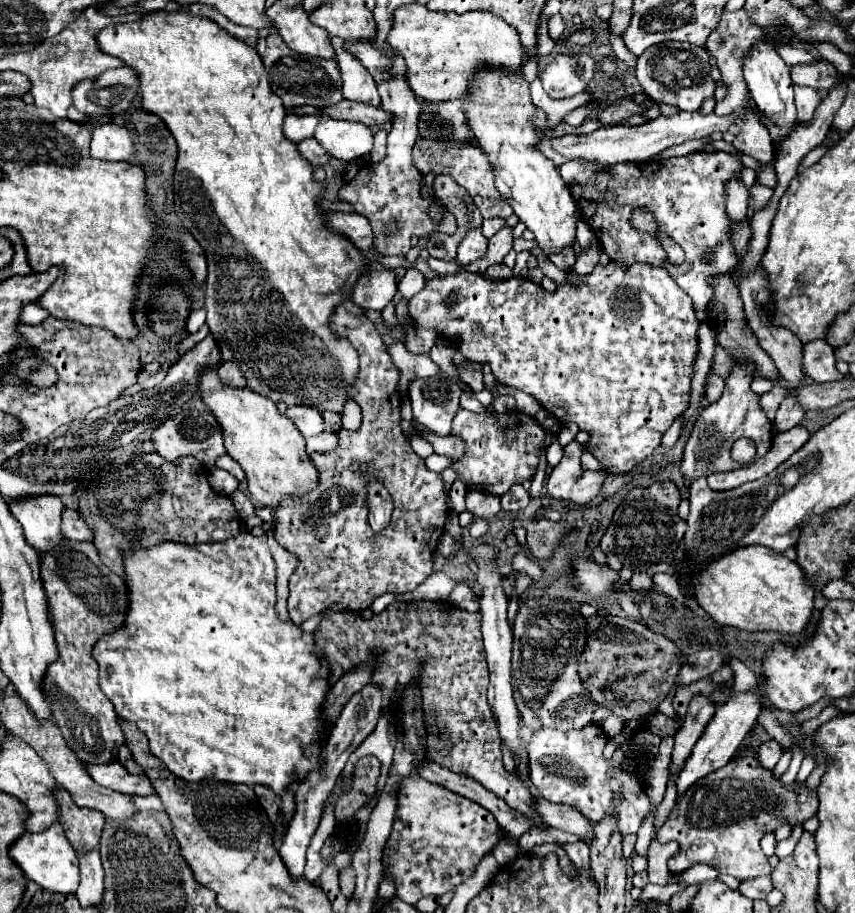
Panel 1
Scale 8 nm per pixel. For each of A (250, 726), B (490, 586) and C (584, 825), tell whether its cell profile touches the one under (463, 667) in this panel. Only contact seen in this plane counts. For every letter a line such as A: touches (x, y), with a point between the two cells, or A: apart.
A: touches (325, 657)
B: touches (489, 678)
C: touches (539, 813)

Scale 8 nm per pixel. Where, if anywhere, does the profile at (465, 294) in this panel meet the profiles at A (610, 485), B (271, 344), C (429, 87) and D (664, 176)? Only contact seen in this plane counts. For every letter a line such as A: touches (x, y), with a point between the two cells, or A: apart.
A: touches (620, 473)
B: apart
C: apart
D: touches (680, 288)

